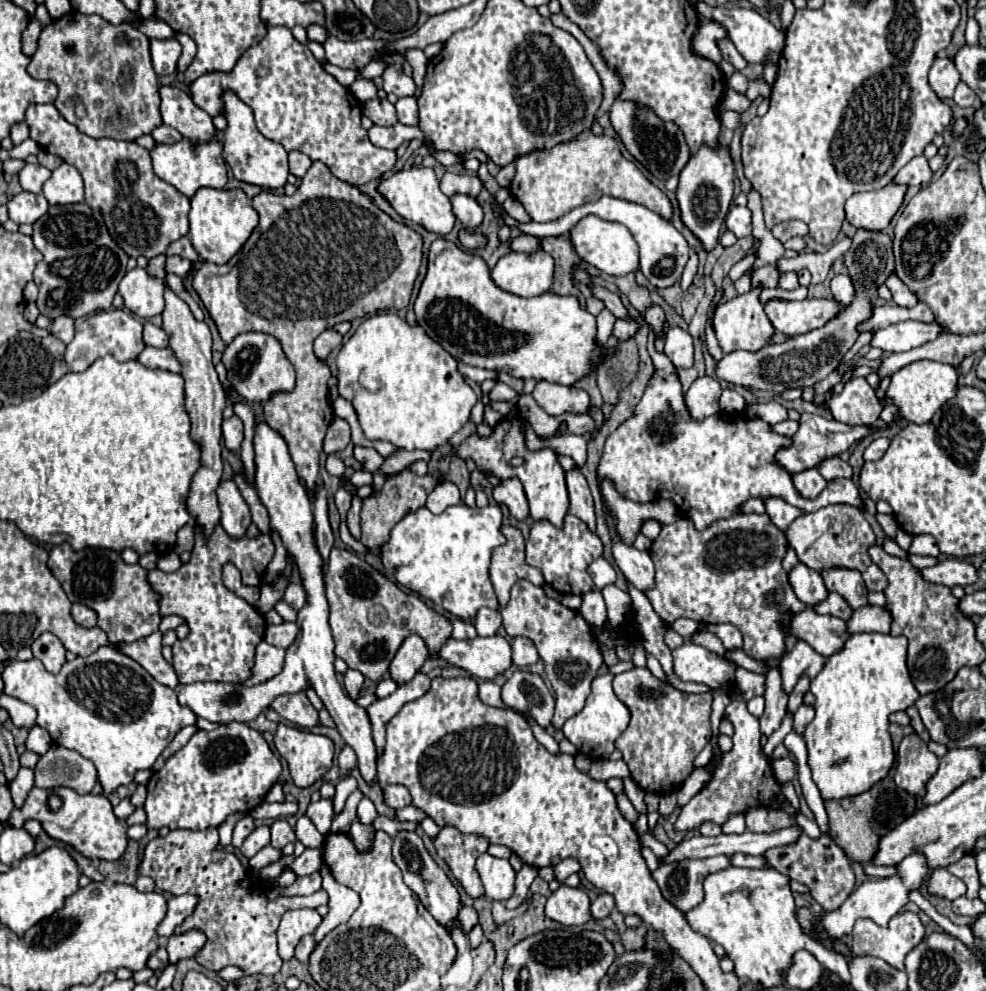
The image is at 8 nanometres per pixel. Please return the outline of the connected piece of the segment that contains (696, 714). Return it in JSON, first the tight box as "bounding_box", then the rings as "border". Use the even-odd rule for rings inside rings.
{"bounding_box":[612,666,712,794],"border":[[[638,666],[616,674],[612,686],[616,696],[628,706],[632,714],[628,728],[616,738],[616,748],[622,752],[632,780],[646,792],[668,794],[678,790],[690,776],[694,758],[702,752],[712,736],[712,692],[680,692],[672,684],[658,680],[648,668]]]}

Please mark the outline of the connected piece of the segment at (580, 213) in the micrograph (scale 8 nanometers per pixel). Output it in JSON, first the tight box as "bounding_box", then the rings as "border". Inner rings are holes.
{"bounding_box":[514,196,690,288],"border":[[[602,196],[600,200],[596,202],[588,202],[588,204],[582,204],[578,208],[574,208],[570,214],[554,220],[554,222],[544,222],[544,224],[534,224],[534,222],[516,222],[514,226],[538,226],[538,232],[534,236],[538,238],[546,238],[546,236],[560,236],[560,234],[566,234],[578,220],[582,220],[584,216],[588,214],[596,214],[600,216],[602,220],[612,220],[612,222],[620,222],[624,224],[630,234],[634,236],[638,248],[640,248],[640,270],[642,274],[650,280],[652,286],[656,288],[666,288],[666,286],[672,286],[680,280],[680,274],[686,266],[686,260],[690,256],[690,250],[688,250],[688,244],[684,240],[684,236],[662,216],[658,216],[656,212],[648,210],[646,206],[642,204],[634,204],[634,202],[628,202],[628,200],[620,200],[620,198],[612,198],[612,196]]]}

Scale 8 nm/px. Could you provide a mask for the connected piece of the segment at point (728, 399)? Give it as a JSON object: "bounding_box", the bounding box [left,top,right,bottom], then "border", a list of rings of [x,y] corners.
{"bounding_box":[720,388,746,414],"border":[[[726,388],[726,390],[722,392],[720,410],[722,410],[724,414],[740,414],[740,412],[744,410],[744,406],[746,406],[746,402],[744,402],[744,398],[742,398],[736,390]]]}

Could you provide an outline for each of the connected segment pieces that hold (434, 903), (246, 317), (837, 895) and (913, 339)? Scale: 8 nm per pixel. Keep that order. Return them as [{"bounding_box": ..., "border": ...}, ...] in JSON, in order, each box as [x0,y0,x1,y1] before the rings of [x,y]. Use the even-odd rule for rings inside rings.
[{"bounding_box":[392,832,464,930],"border":[[[400,832],[398,836],[394,836],[392,852],[394,852],[394,862],[400,866],[400,870],[404,874],[404,882],[418,894],[420,902],[436,918],[436,922],[446,926],[448,930],[462,928],[462,922],[458,918],[458,912],[464,906],[460,900],[460,892],[448,878],[448,874],[432,860],[432,856],[428,854],[428,850],[422,844],[422,838],[416,832]]]},{"bounding_box":[194,162,424,498],"border":[[[314,162],[310,166],[294,196],[260,192],[252,198],[252,204],[260,214],[260,224],[244,248],[224,266],[204,262],[194,272],[194,290],[200,294],[226,344],[230,344],[234,336],[250,330],[266,332],[280,340],[286,358],[296,368],[296,386],[290,392],[274,392],[266,402],[262,402],[264,420],[288,442],[296,472],[306,482],[308,496],[314,498],[314,490],[318,490],[320,480],[322,438],[326,436],[326,426],[330,426],[334,420],[334,408],[328,396],[330,368],[326,362],[316,358],[312,350],[314,340],[320,332],[338,322],[362,318],[382,310],[404,310],[418,278],[424,242],[416,230],[394,222],[388,214],[378,210],[356,186],[334,178],[334,174],[322,162]]]},{"bounding_box":[764,832,854,910],"border":[[[802,832],[802,838],[798,838],[798,842],[794,842],[794,846],[778,846],[774,850],[766,850],[764,856],[774,870],[808,886],[812,898],[824,910],[836,910],[854,888],[854,872],[850,868],[848,856],[826,834],[822,834],[818,840],[812,840],[806,832]]]},{"bounding_box":[870,320,944,352],"border":[[[908,320],[908,322],[898,322],[884,330],[878,330],[870,344],[886,352],[906,352],[926,342],[932,342],[942,332],[944,332],[944,326],[938,322],[926,324],[926,322]]]}]

